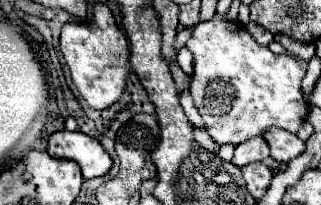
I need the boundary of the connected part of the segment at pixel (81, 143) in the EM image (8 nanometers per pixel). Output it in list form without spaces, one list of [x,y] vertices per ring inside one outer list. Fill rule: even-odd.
[[[57,131],[49,137],[49,149],[47,153],[51,157],[63,157],[63,159],[71,159],[77,161],[77,165],[81,167],[81,173],[85,179],[93,179],[93,177],[101,177],[111,169],[111,157],[109,153],[103,149],[103,145],[81,133],[81,131]]]

